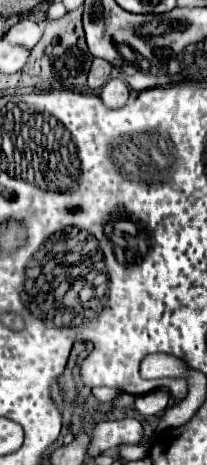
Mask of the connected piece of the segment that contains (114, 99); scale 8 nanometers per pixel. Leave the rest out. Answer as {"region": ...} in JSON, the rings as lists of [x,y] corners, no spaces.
{"region":[[[114,77],[114,79],[110,79],[106,85],[104,85],[104,89],[102,89],[102,93],[100,93],[100,99],[108,105],[108,107],[122,107],[126,101],[128,101],[128,95],[130,95],[130,89],[128,89],[128,85],[120,79],[120,77]]]}

